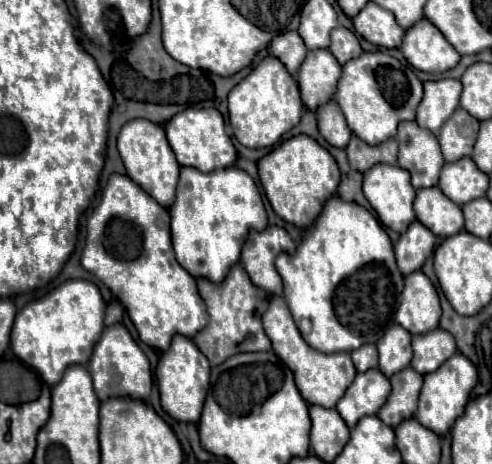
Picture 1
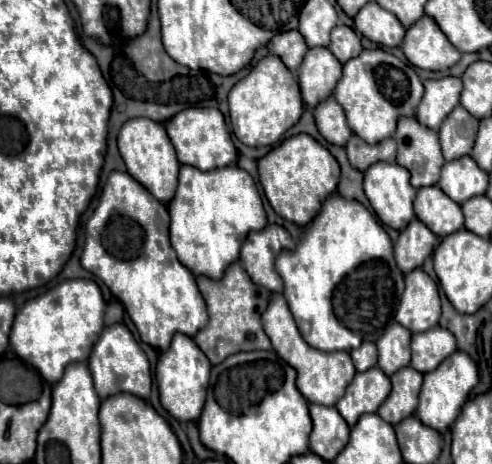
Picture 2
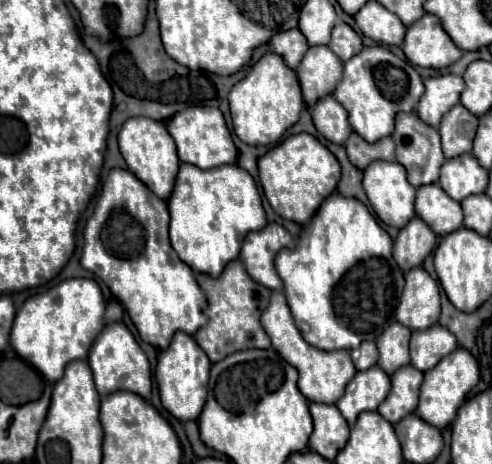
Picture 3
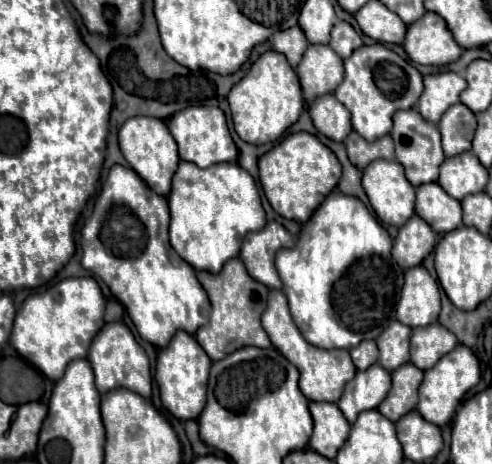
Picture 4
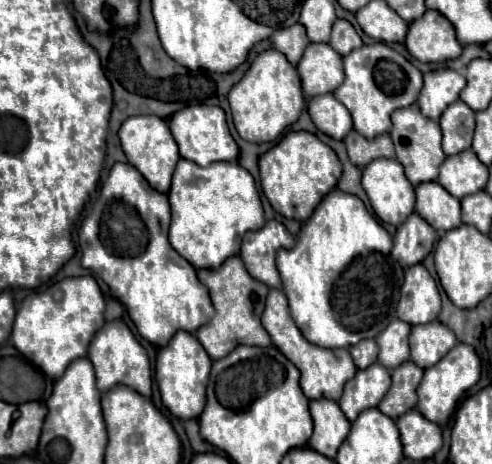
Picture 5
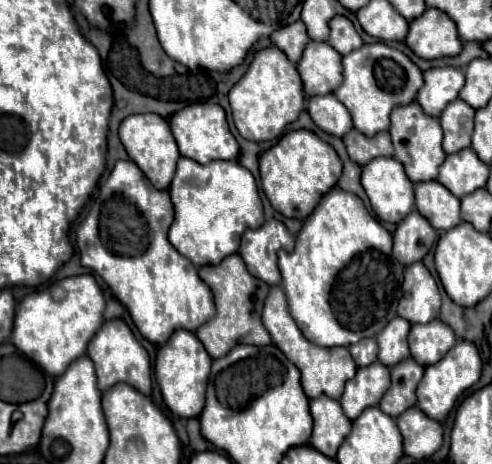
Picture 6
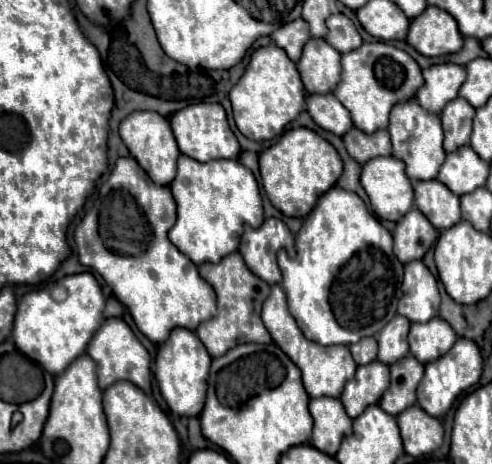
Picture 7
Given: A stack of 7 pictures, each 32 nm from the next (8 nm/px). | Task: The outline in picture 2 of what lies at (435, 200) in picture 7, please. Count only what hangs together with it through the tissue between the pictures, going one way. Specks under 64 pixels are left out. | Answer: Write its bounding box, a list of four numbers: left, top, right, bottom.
[414,186,464,236]

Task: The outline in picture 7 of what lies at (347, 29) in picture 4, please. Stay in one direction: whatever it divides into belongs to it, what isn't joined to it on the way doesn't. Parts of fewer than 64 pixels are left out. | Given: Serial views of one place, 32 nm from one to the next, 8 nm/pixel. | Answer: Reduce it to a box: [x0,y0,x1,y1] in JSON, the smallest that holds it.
[326,12,362,52]

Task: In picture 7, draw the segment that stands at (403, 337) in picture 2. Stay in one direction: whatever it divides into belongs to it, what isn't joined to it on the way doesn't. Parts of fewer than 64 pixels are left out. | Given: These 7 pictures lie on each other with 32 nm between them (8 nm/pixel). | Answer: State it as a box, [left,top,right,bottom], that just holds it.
[378,316,410,364]

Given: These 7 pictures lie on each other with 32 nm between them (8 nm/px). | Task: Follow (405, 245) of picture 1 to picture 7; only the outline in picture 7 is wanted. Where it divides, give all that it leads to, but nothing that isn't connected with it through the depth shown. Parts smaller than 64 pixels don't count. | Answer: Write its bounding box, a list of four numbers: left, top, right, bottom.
[394,208,438,264]

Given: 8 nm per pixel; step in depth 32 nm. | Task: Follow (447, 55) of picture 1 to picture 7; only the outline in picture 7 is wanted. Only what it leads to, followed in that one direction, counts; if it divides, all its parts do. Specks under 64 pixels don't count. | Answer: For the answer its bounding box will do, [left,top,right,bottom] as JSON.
[408,6,464,56]

